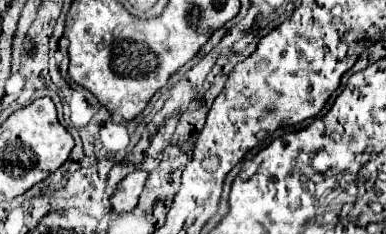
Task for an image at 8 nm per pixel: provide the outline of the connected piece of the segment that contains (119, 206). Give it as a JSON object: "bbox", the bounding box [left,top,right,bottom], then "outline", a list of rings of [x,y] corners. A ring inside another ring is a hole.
{"bbox":[110,171,148,213],"outline":[[[132,171],[130,175],[126,175],[120,183],[118,183],[118,191],[112,195],[110,203],[112,209],[116,213],[126,213],[132,211],[138,205],[138,197],[144,189],[144,181],[146,181],[148,173],[146,171]]]}

